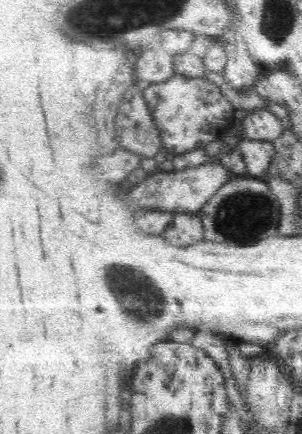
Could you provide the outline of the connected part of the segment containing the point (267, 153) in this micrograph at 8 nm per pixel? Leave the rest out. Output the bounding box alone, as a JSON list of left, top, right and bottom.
[238,139,275,176]

